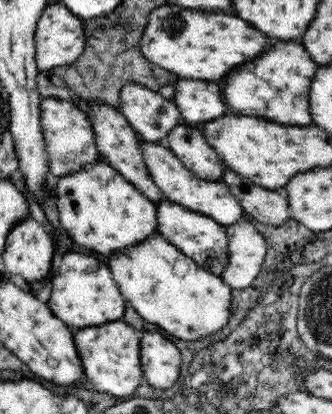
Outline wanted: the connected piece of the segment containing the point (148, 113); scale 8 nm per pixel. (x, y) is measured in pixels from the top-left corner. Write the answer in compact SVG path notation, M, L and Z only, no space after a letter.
M140 84L121 88L119 112L145 142L164 141L164 136L183 124L181 113L173 100L166 100Z

